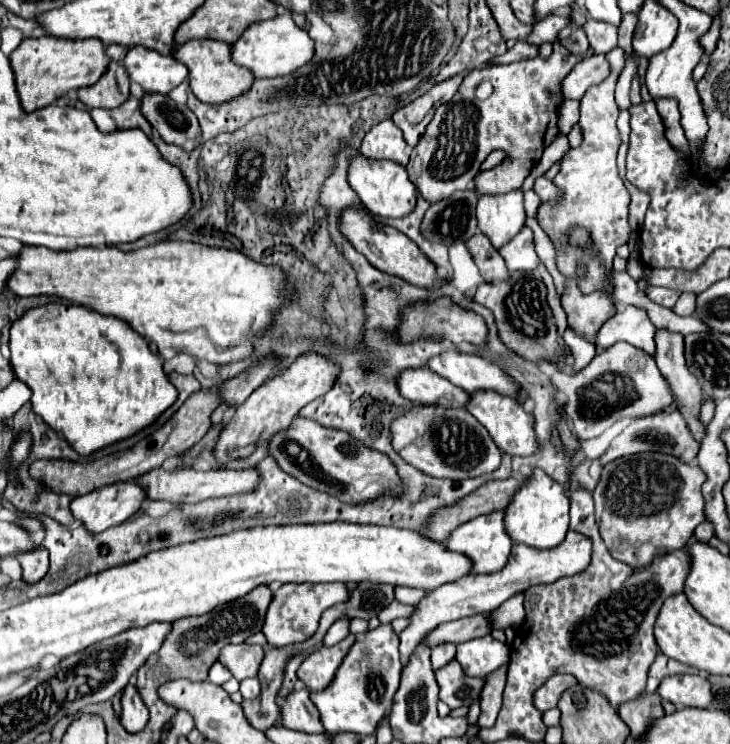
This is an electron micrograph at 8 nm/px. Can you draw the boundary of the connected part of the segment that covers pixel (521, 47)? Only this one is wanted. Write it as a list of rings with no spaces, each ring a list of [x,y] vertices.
[[[518,41],[500,59],[492,59],[492,63],[512,63],[512,61],[522,61],[522,59],[534,59],[536,55],[538,55],[538,45],[532,45],[528,41]]]

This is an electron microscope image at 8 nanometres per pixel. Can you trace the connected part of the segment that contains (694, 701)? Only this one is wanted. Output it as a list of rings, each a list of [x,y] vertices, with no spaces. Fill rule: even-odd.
[[[672,675],[666,677],[658,687],[660,697],[672,701],[678,709],[698,707],[708,709],[712,705],[710,681],[700,675]]]

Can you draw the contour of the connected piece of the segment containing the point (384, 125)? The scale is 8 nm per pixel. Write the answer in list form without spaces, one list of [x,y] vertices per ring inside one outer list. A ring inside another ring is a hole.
[[[390,119],[380,121],[364,135],[360,153],[366,159],[390,159],[400,165],[406,165],[410,159],[410,147],[404,143],[400,129]]]

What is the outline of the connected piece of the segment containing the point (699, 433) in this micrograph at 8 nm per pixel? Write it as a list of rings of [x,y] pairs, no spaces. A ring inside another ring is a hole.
[[[658,329],[654,335],[656,341],[656,365],[666,375],[672,393],[680,399],[682,411],[688,413],[688,427],[700,441],[704,437],[706,427],[698,421],[698,401],[702,397],[700,385],[696,377],[688,373],[684,361],[684,337],[680,333],[672,333],[668,329]]]

